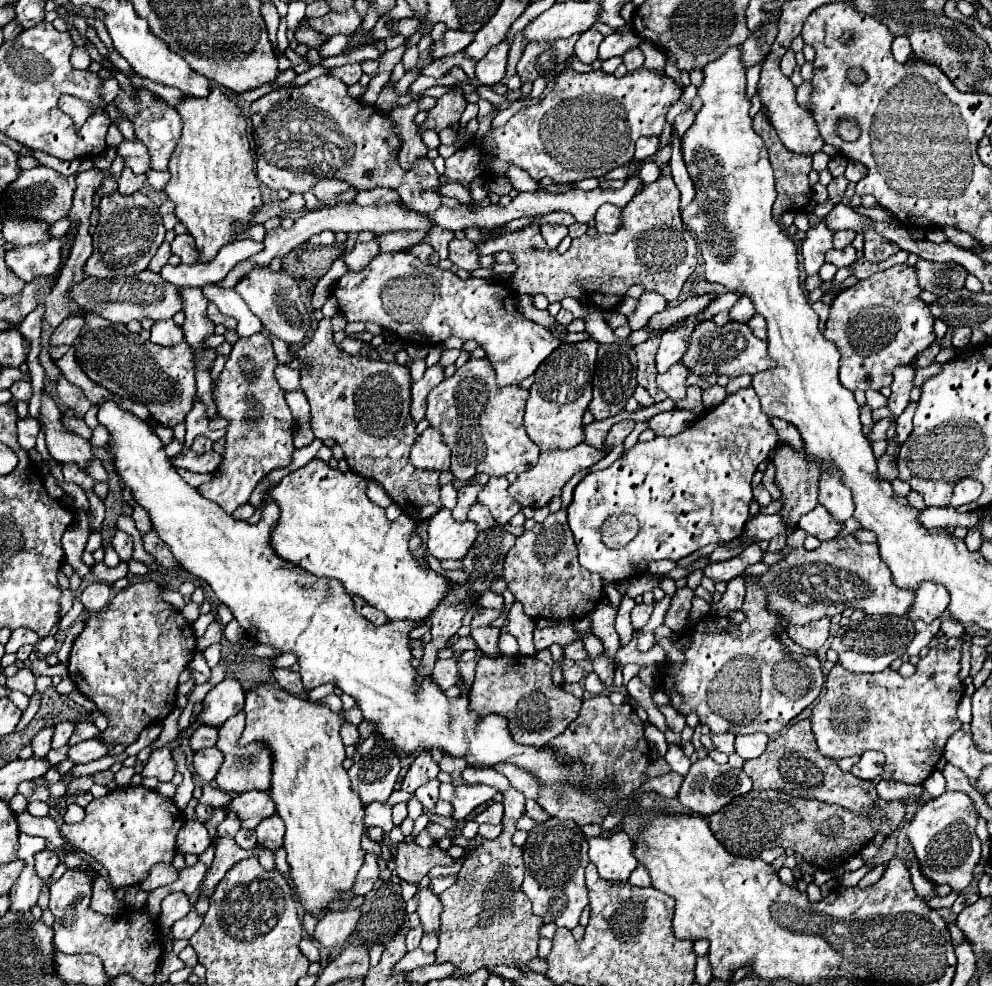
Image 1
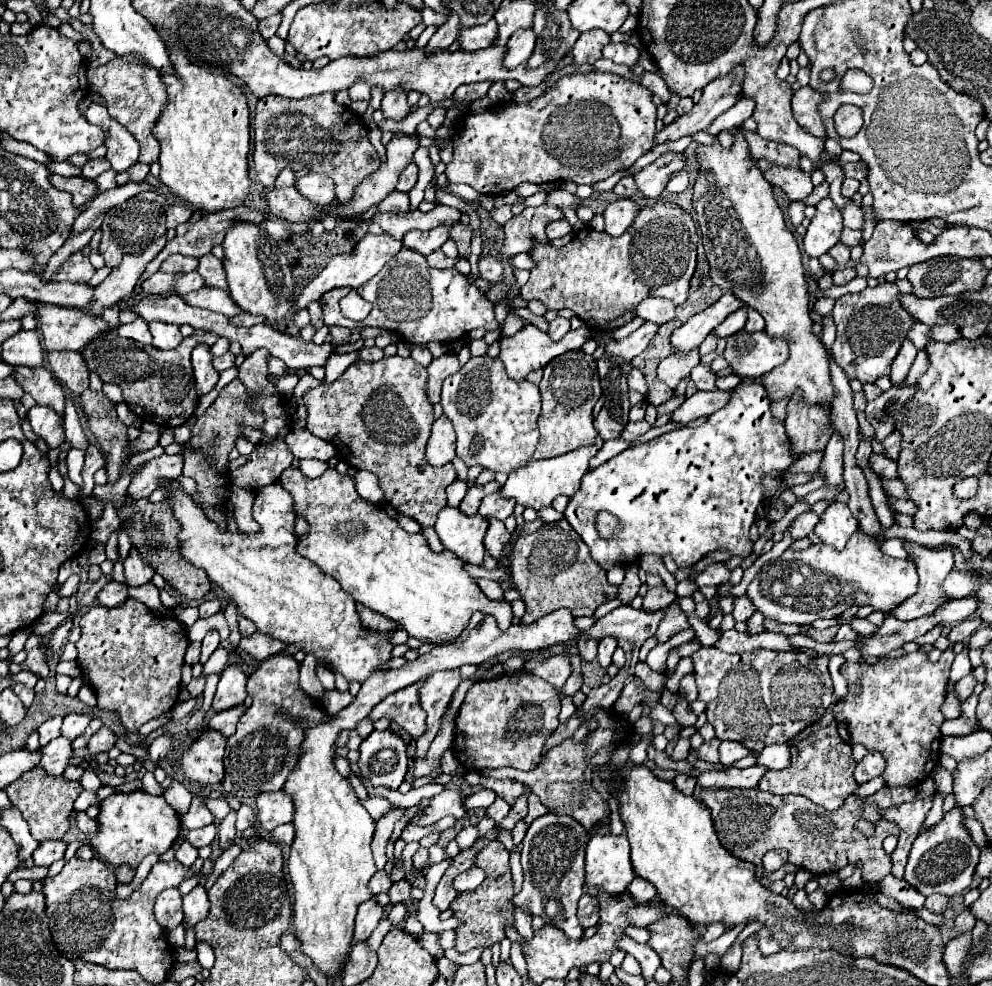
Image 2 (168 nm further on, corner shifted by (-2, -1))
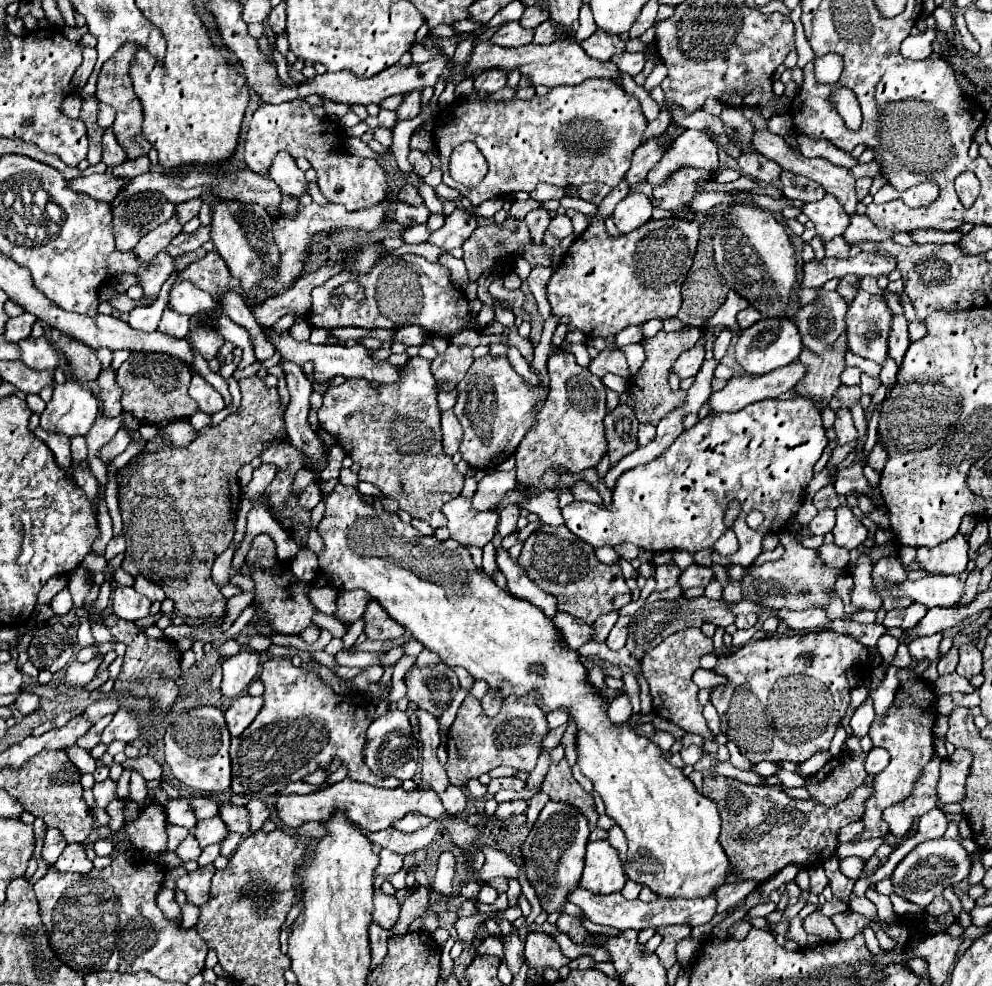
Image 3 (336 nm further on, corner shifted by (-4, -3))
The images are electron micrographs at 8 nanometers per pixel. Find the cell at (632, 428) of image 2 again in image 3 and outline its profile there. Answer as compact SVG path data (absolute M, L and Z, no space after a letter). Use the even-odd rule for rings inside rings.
M640 424L640 428L638 428L638 444L640 446L652 442L654 436L656 436L656 428L652 424Z

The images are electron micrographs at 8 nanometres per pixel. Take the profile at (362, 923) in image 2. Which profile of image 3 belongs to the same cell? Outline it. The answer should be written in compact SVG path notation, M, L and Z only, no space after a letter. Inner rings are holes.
M376 890L372 920L378 922L382 928L390 930L398 922L398 916L400 916L400 904L398 904L398 900L394 896L384 894L382 890Z

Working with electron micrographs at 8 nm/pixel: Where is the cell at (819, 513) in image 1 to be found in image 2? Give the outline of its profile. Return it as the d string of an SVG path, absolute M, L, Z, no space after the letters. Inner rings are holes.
M832 502L824 514L820 514L820 522L814 526L814 534L828 546L842 550L846 540L858 530L858 522L842 502Z

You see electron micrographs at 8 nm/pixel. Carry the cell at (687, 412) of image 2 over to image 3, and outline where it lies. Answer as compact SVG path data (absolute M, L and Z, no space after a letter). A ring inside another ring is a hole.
M792 362L790 366L772 370L772 374L734 376L720 392L714 392L708 398L708 404L714 412L738 412L744 406L760 400L776 400L780 394L794 388L804 378L804 374L804 364Z

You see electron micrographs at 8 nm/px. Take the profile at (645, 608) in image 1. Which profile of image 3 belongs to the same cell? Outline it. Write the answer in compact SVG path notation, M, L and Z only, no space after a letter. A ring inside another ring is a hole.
M674 562L658 566L658 568L656 568L656 584L658 584L658 586L656 586L656 588L658 588L658 590L666 590L666 588L676 586L680 574L682 574L682 570L680 570Z

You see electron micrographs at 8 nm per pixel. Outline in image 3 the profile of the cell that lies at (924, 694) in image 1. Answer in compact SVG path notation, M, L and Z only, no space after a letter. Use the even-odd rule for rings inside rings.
M910 680L900 686L888 716L882 720L876 718L872 722L868 734L870 734L874 746L886 748L890 752L892 760L886 766L886 770L876 774L876 778L874 778L876 798L872 798L872 802L868 802L868 810L864 812L864 818L862 818L864 832L860 836L856 836L854 842L888 834L888 824L882 820L882 810L892 804L898 804L910 796L916 778L920 776L920 772L932 758L932 754L934 754L934 734L932 734L934 718L936 718L936 696L932 692L932 686L924 680Z

